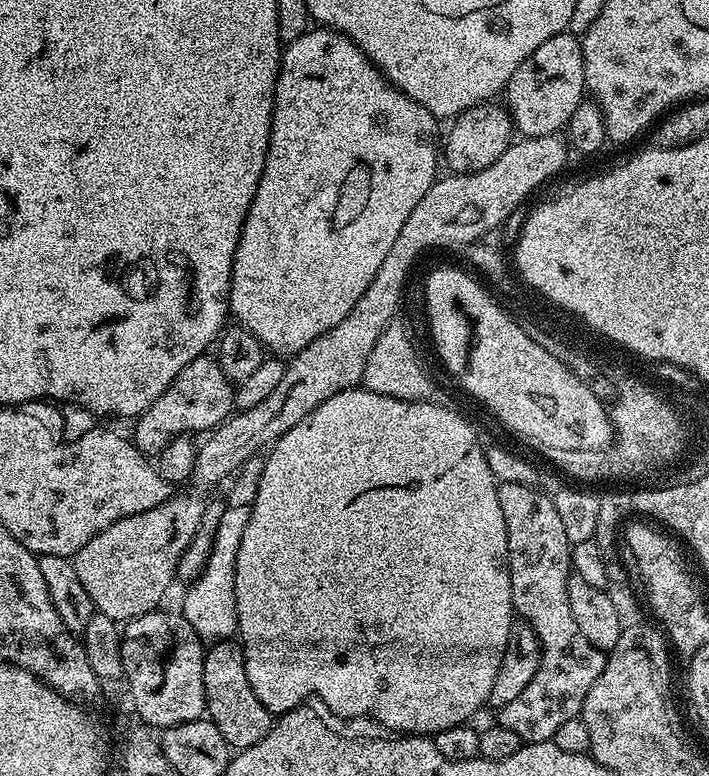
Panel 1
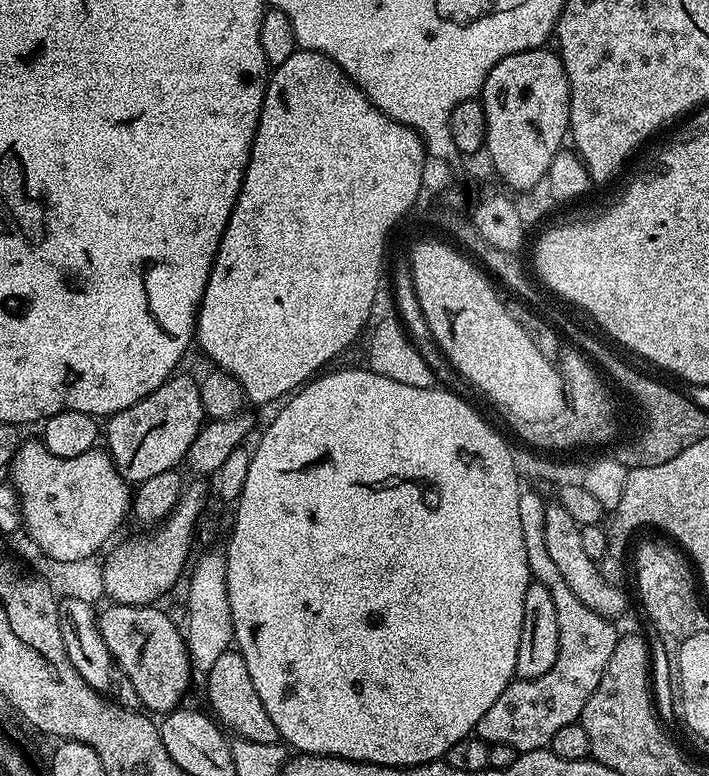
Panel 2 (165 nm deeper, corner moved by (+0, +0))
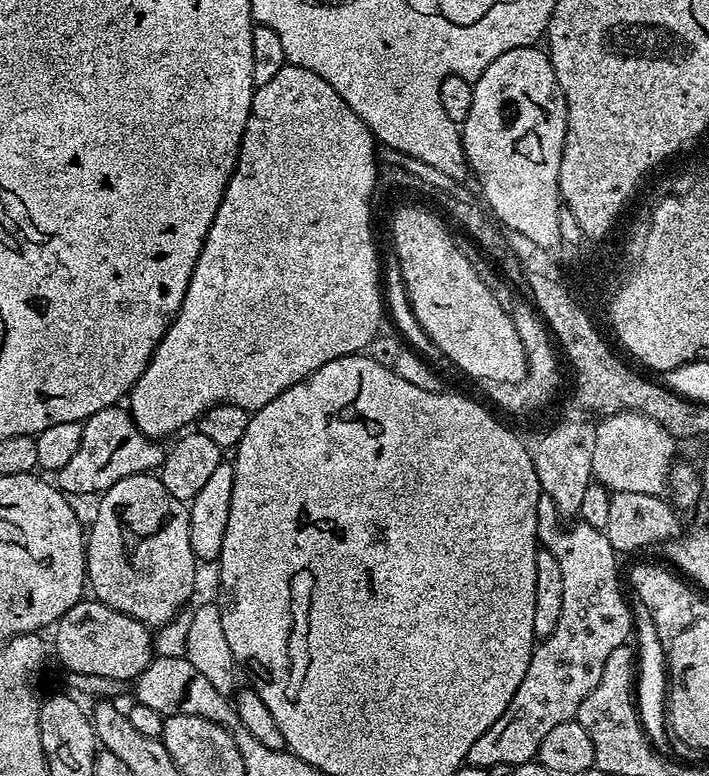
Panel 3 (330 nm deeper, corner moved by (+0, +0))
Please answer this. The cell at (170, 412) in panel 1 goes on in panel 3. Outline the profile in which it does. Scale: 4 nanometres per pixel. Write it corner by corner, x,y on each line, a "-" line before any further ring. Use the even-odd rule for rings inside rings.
113,406
98,410
98,414
83,421
83,426
82,442
74,458
70,458
70,462
66,462
66,466
62,466
62,470
54,476
59,491
65,494
73,497
88,496
91,492
102,494
110,490
114,482
133,476
135,472
151,473
164,463
165,449
159,448
156,445
159,443
153,437
144,436
142,430
138,430
131,411
123,407

